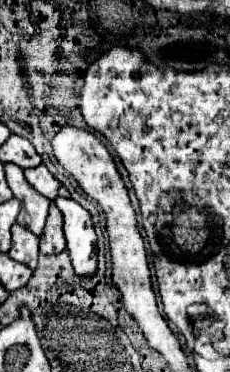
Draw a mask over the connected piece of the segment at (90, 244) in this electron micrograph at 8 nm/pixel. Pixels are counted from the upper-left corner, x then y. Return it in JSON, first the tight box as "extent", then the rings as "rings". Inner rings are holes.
{"extent":[55,198,97,278],"rings":[[[57,198],[55,204],[63,212],[63,232],[73,270],[81,278],[91,278],[97,270],[97,236],[91,224],[91,216],[71,198]]]}

